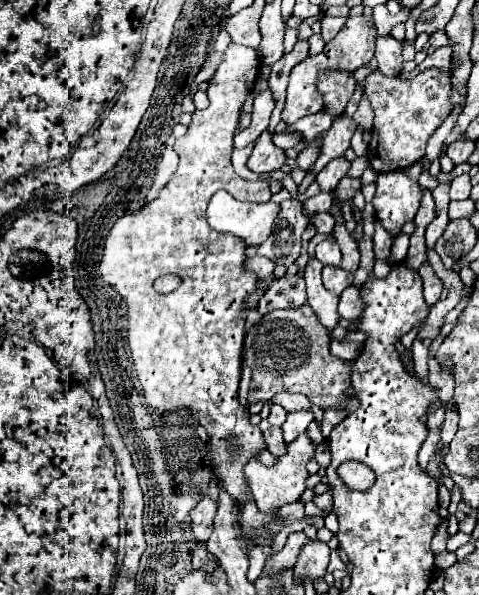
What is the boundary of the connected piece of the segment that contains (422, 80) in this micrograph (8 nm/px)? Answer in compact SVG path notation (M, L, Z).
M434 67L424 69L412 79L402 79L398 75L386 77L382 71L376 69L364 79L364 95L374 109L374 127L368 147L368 159L370 167L376 173L404 169L422 159L428 137L452 111L452 105L448 103L450 73L442 73Z

